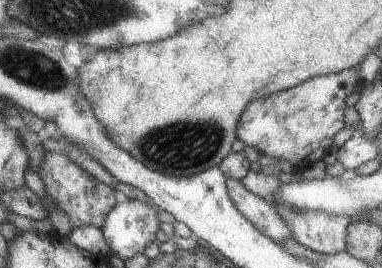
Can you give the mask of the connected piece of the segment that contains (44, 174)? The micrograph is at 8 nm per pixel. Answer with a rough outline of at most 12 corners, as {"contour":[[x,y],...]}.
{"contour":[[63,153],[38,173],[48,200],[73,227],[101,229],[115,190]]}

